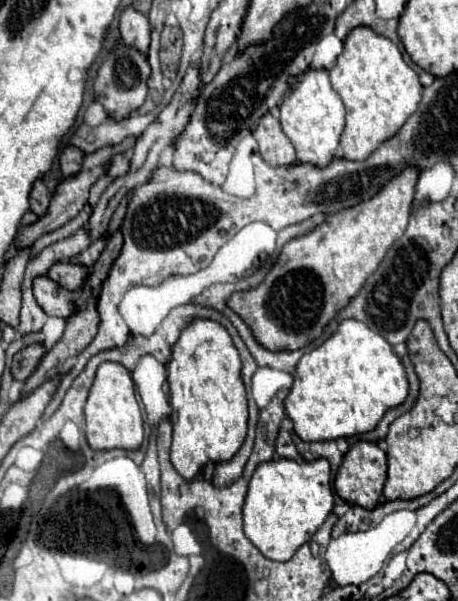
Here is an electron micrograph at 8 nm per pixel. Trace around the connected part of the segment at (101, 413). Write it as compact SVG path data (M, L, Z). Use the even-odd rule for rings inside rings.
M104 361L96 369L94 383L88 393L88 401L84 405L84 419L86 419L86 439L92 449L138 449L144 439L144 427L142 427L142 413L136 401L134 381L130 371L112 361Z

